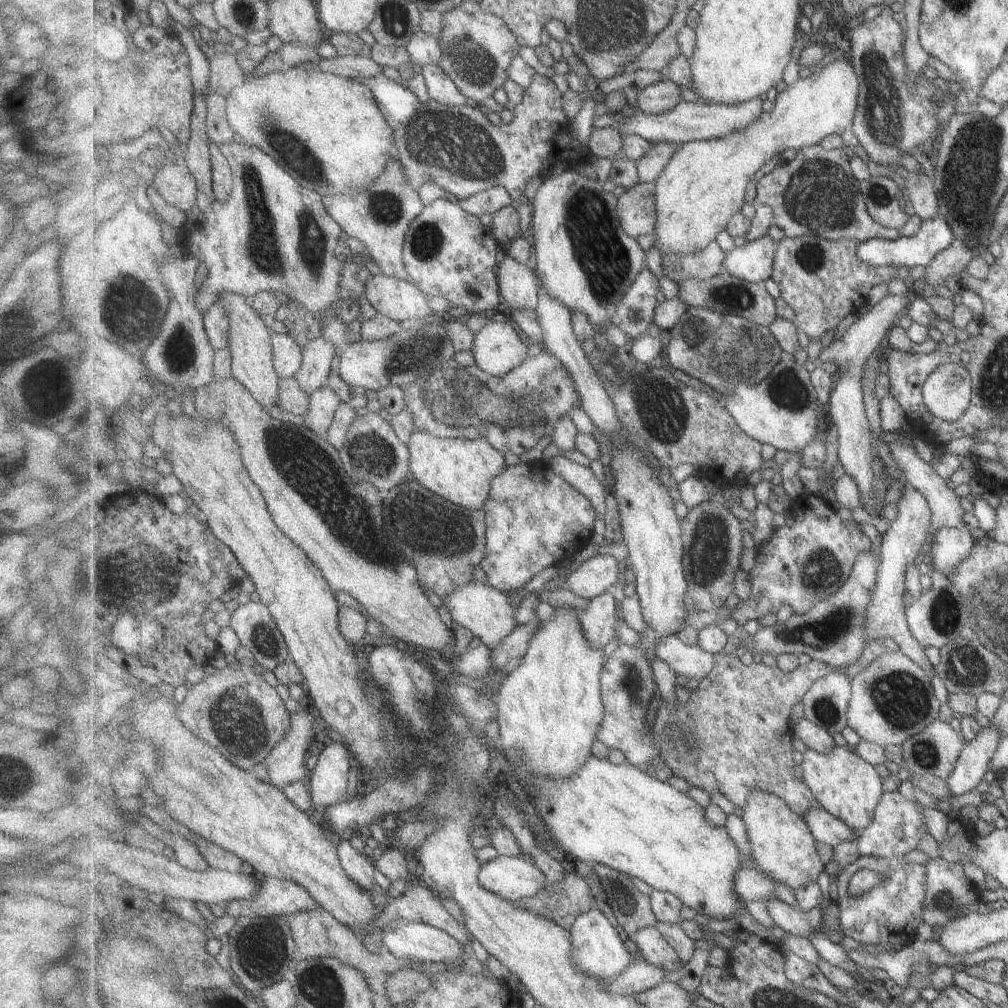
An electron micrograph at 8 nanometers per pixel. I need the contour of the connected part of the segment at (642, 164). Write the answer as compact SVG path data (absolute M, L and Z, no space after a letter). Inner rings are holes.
M667 141L652 143L651 150L648 150L643 158L636 161L640 182L656 182L667 163L684 144Z

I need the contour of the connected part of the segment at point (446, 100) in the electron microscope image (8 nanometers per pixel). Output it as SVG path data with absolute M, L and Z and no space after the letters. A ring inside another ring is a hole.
M438 64L425 65L421 72L426 78L428 95L431 99L444 105L461 106L467 104L467 97Z

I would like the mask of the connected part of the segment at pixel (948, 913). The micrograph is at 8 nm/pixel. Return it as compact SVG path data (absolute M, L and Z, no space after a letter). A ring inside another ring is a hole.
M943 857L932 858L926 866L926 899L924 902L924 922L934 927L946 927L951 921L958 919L957 912L963 906L978 902L982 906L979 890L971 882L964 866L955 863L954 866Z

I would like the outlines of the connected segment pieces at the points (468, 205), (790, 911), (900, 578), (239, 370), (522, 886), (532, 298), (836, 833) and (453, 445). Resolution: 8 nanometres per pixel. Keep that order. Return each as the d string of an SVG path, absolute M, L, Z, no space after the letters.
M491 187L480 193L474 194L471 198L460 198L460 205L472 215L481 216L485 212L491 214L511 204L512 196L503 187Z
M777 898L768 900L764 904L775 924L783 931L807 938L813 936L815 932L822 933L824 913L821 912L821 908L815 907L811 912L804 911L789 906Z
M905 484L901 498L897 504L897 517L889 523L890 527L882 536L879 550L880 565L878 570L878 579L876 589L873 591L872 601L866 612L866 637L871 640L879 637L889 637L900 644L899 652L912 658L919 666L922 666L929 674L935 676L938 674L936 667L929 662L925 654L926 646L923 646L911 632L906 617L906 608L903 604L903 595L905 594L906 572L909 566L915 562L919 553L923 553L928 548L929 536L931 534L932 510L928 505L928 500L911 485Z
M223 293L218 300L224 303L228 310L230 339L228 347L232 352L232 373L233 378L242 382L249 392L264 406L270 408L272 404L278 406L280 396L280 374L277 374L274 366L272 336L274 332L267 328L261 314L257 312L252 304L248 303L249 296L239 293Z
M498 855L483 864L480 883L497 896L516 903L540 893L547 885L547 878L529 856Z
M507 256L497 268L503 308L515 311L530 312L538 305L538 276L526 264Z
M813 807L804 814L813 836L818 842L824 842L836 847L845 841L857 839L860 832L854 831L840 818L833 816L823 807Z
M414 430L407 447L410 472L417 482L447 500L474 511L484 508L492 492L493 480L508 469L503 453L483 437L444 439L427 431Z

